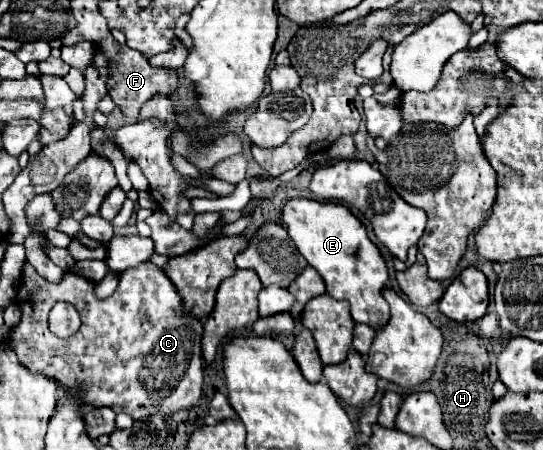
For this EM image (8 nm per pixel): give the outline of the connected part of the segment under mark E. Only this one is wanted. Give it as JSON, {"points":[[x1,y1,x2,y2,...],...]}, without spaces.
{"points":[[292,198,282,210,282,222,294,240,298,252,322,276,326,292,336,300,348,300,354,322,368,324,374,330,388,322,388,302,380,290,388,282,386,262,372,244,364,224,342,204]]}

